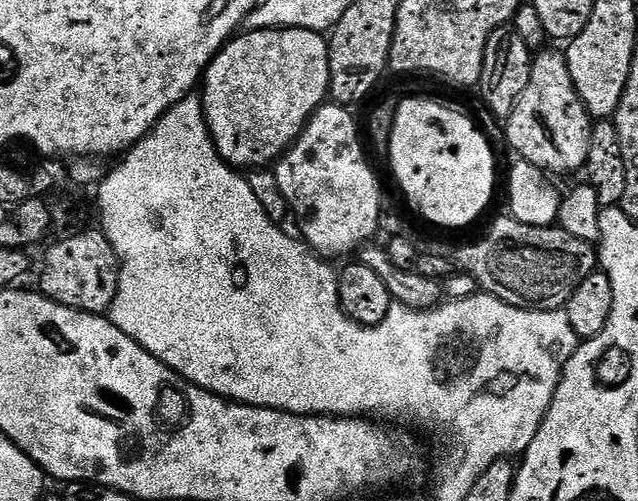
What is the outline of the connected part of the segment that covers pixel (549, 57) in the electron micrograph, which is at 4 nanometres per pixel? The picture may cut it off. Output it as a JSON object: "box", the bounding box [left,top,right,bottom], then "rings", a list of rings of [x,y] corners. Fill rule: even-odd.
{"box":[506,47,593,174],"rings":[[[551,47],[545,48],[543,51],[537,52],[532,59],[532,70],[530,71],[530,83],[526,83],[526,91],[522,91],[522,95],[518,99],[518,103],[514,107],[514,111],[506,118],[508,125],[508,145],[513,149],[515,156],[521,161],[529,161],[537,168],[543,170],[545,174],[552,173],[576,173],[585,168],[588,164],[588,156],[590,155],[590,135],[592,134],[593,118],[588,116],[588,109],[582,103],[582,99],[578,95],[578,91],[574,87],[574,79],[570,79],[570,67],[568,66],[568,58],[563,52],[555,53]]]}

